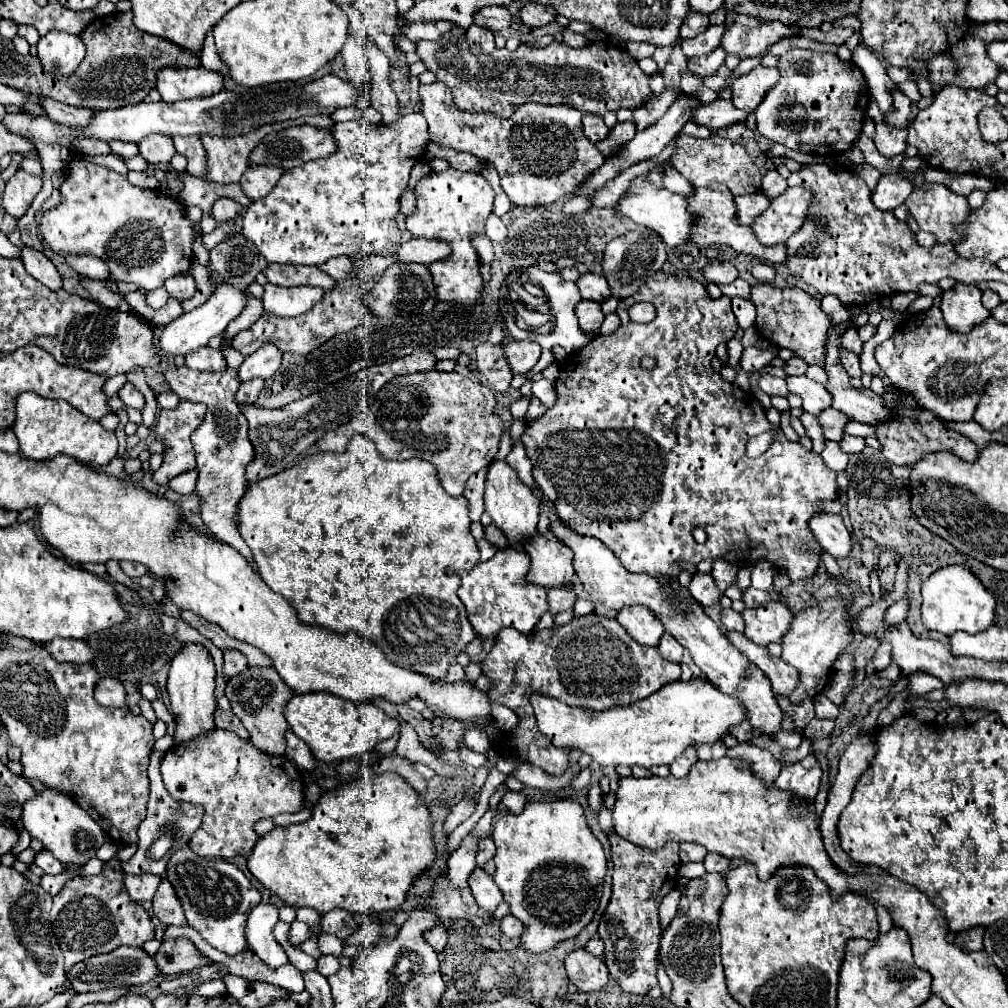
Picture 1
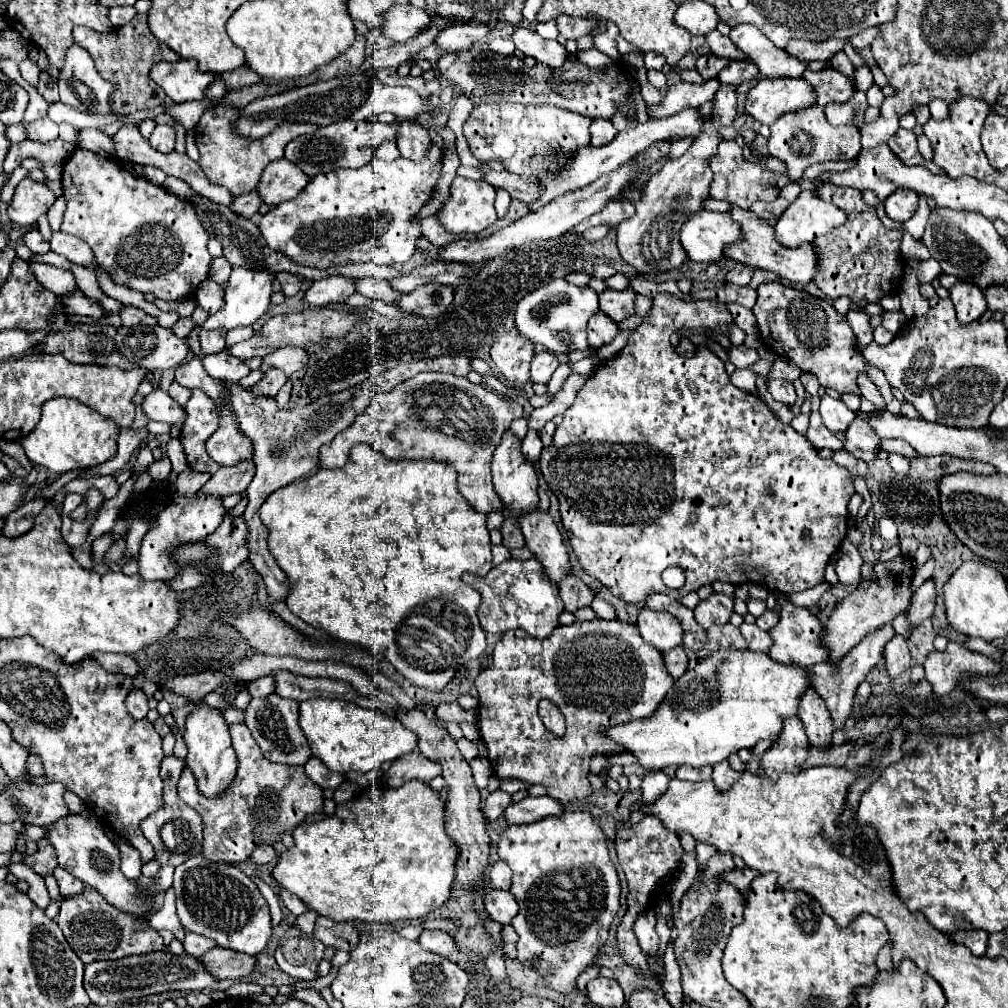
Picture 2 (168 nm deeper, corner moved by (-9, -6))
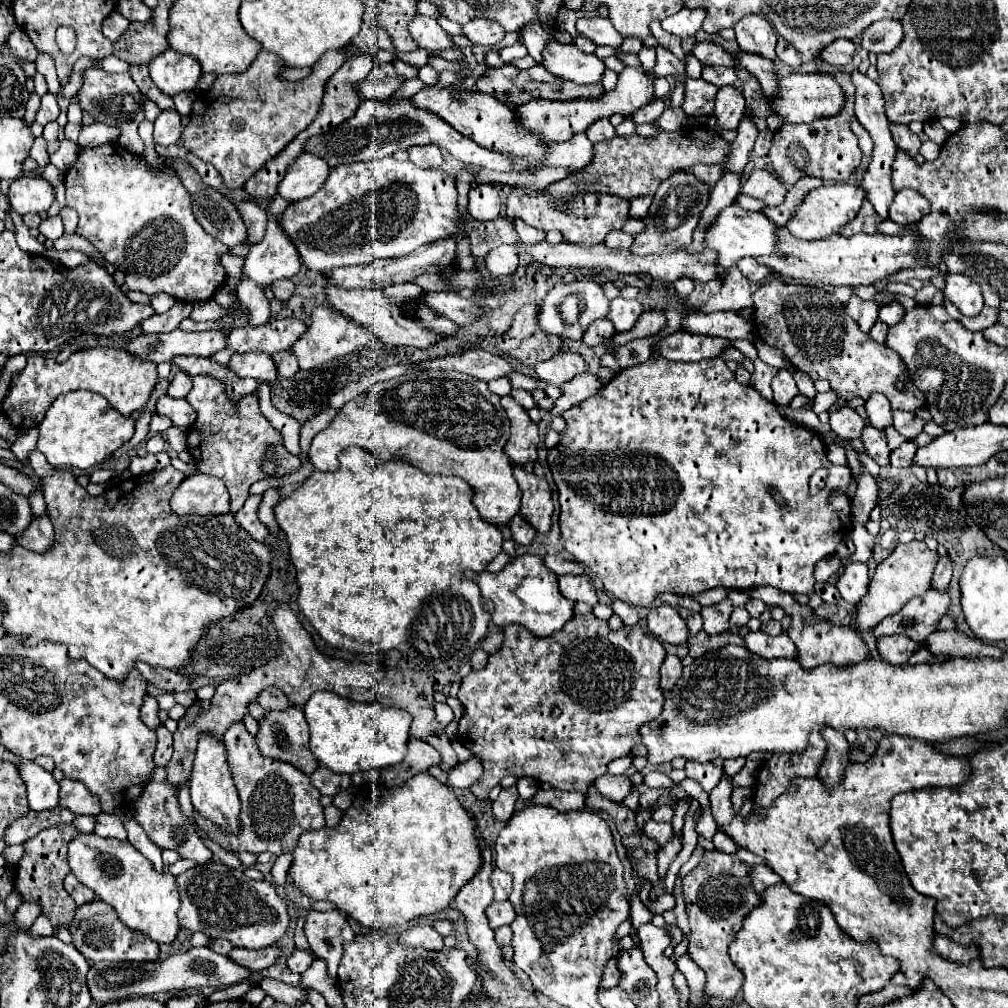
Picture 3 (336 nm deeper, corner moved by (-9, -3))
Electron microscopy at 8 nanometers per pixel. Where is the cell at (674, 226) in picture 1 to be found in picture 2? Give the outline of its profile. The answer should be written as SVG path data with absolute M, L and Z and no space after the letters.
M697 211L697 215L687 215L687 221L681 225L681 245L691 261L713 263L723 257L723 249L741 239L741 227L729 219L729 213Z

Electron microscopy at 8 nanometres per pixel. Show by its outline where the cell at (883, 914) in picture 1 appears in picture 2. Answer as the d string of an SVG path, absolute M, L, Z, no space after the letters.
M889 940L879 951L876 964L880 971L891 971L892 963L892 942Z

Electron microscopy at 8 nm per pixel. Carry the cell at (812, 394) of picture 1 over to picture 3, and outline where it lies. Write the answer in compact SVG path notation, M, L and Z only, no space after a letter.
M845 406L837 412L831 412L831 428L833 432L843 438L843 440L853 440L853 438L861 438L861 432L863 428L867 426L865 418L859 416L853 408Z

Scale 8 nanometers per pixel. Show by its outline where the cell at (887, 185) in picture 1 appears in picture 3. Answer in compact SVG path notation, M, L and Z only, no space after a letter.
M901 190L895 194L895 200L889 210L889 218L901 226L913 224L929 214L929 200L917 190Z

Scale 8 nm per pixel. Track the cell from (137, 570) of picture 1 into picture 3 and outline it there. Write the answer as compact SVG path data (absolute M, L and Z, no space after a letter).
M195 472L187 476L171 498L175 514L227 514L229 492L223 480Z

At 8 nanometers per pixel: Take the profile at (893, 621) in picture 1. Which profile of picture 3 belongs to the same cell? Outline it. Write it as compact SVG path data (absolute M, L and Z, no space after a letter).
M943 556L943 558L939 558L939 562L937 562L937 568L935 568L935 574L933 574L933 582L931 582L931 586L935 588L947 588L949 586L949 582L951 582L951 574L953 574L953 562L949 560L949 556Z

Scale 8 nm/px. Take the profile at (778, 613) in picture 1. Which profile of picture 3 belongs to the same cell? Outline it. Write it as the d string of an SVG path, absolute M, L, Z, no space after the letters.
M761 586L753 588L751 590L751 596L753 598L761 598L765 604L775 604L775 606L781 606L789 616L791 616L791 628L789 628L789 636L791 640L795 642L795 646L799 648L799 658L797 662L803 666L803 668L815 668L815 666L821 666L821 664L855 664L855 662L861 662L861 660L867 660L871 656L865 640L859 636L857 630L853 630L851 626L837 626L837 624L831 624L831 622L819 622L813 614L811 608L807 606L801 606L793 600L791 594L787 592L779 592L777 588L771 586Z

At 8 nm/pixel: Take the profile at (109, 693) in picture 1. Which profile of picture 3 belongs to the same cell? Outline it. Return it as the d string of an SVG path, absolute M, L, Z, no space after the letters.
M147 696L143 706L141 706L141 720L149 726L149 728L159 728L161 720L159 720L159 704L153 696Z

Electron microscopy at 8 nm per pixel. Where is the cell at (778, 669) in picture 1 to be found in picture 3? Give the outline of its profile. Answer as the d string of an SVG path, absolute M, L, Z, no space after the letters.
M825 728L821 734L827 740L827 754L819 768L819 780L825 780L825 784L841 784L845 764L849 762L849 744L845 736L833 728Z

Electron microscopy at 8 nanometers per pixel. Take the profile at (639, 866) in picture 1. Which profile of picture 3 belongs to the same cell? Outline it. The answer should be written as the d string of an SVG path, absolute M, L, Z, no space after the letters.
M647 820L645 822L645 832L649 838L653 838L659 844L665 844L667 840L673 838L673 828L669 822L655 822L655 820Z

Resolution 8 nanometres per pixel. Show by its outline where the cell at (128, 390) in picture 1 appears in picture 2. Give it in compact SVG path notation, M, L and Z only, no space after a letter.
M155 389L151 395L147 395L141 403L147 419L153 419L153 421L163 421L163 423L169 423L169 425L183 425L183 417L185 417L185 411L181 405L177 405L165 391L161 389Z

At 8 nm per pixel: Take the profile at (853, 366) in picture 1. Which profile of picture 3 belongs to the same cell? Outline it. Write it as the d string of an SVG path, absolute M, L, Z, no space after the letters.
M873 394L865 404L865 414L869 418L869 424L877 430L885 430L893 424L891 416L891 404L883 394Z

